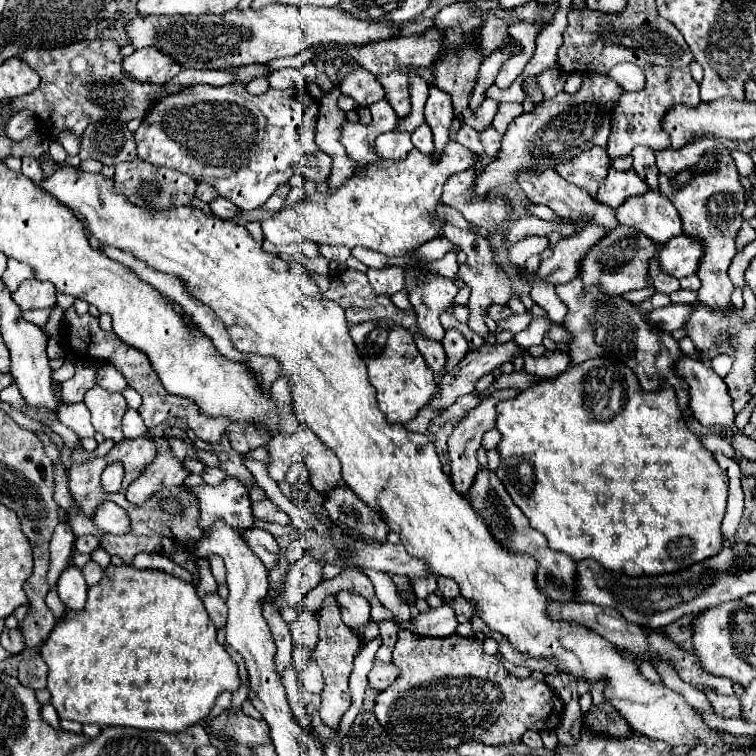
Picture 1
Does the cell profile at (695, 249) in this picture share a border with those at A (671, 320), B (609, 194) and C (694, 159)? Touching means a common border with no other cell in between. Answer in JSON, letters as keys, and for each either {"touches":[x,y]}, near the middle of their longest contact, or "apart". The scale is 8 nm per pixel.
{"A":"apart","B":"apart","C":{"touches":[703,248]}}

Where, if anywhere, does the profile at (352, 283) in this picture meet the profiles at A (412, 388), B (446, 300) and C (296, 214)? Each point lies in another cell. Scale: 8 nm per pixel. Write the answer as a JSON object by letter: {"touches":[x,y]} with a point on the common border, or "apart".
{"A":{"touches":[370,321]},"B":{"touches":[416,318]},"C":"apart"}

